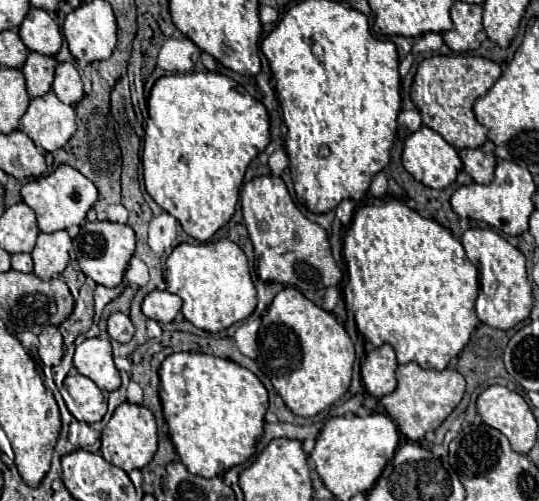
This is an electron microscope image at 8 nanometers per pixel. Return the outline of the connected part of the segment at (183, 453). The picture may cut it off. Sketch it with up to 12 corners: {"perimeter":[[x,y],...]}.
{"perimeter":[[200,352],[160,366],[178,458],[222,476],[254,454],[268,392]]}

